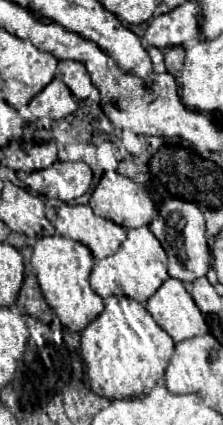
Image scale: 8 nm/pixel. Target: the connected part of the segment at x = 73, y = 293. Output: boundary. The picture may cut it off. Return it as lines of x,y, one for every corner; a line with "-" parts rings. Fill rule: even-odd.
58,234
40,238
32,250
30,264
36,272
36,280
38,280
44,300
56,312
60,322
74,332
80,332
84,328
84,324
90,322
92,318
96,318
104,308
102,300
98,296
94,296
88,286
88,274
90,274
92,260
94,260
92,254
82,244
72,242

